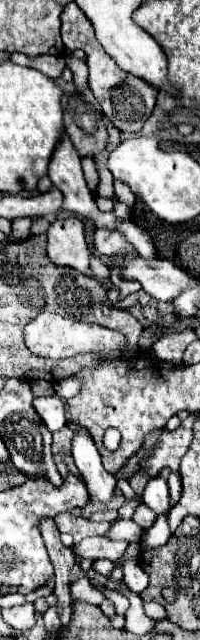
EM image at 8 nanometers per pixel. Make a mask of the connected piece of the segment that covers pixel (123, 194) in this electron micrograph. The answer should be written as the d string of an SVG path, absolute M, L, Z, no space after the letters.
M115 180L115 194L117 194L117 198L119 198L119 200L123 200L125 204L133 206L133 194L129 192L129 186L127 186L127 184L123 184L121 180Z

